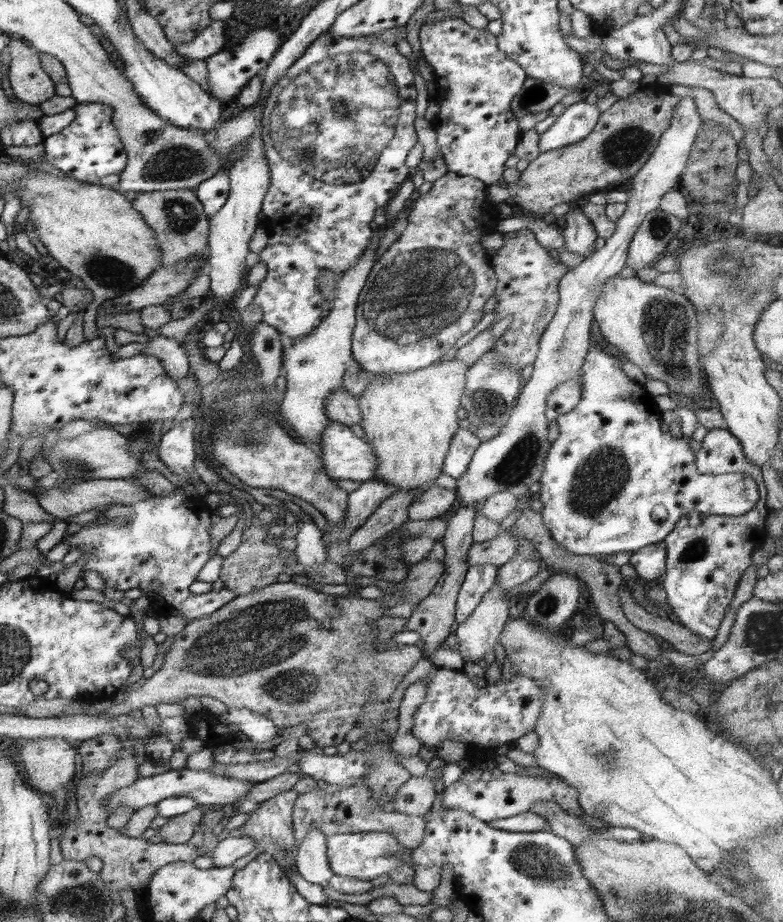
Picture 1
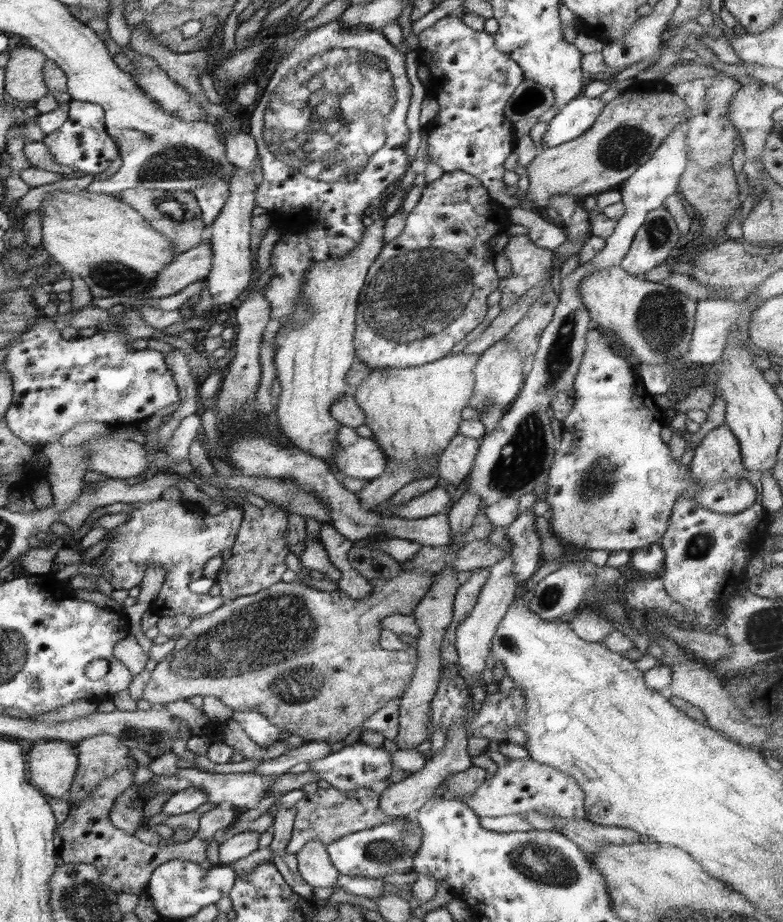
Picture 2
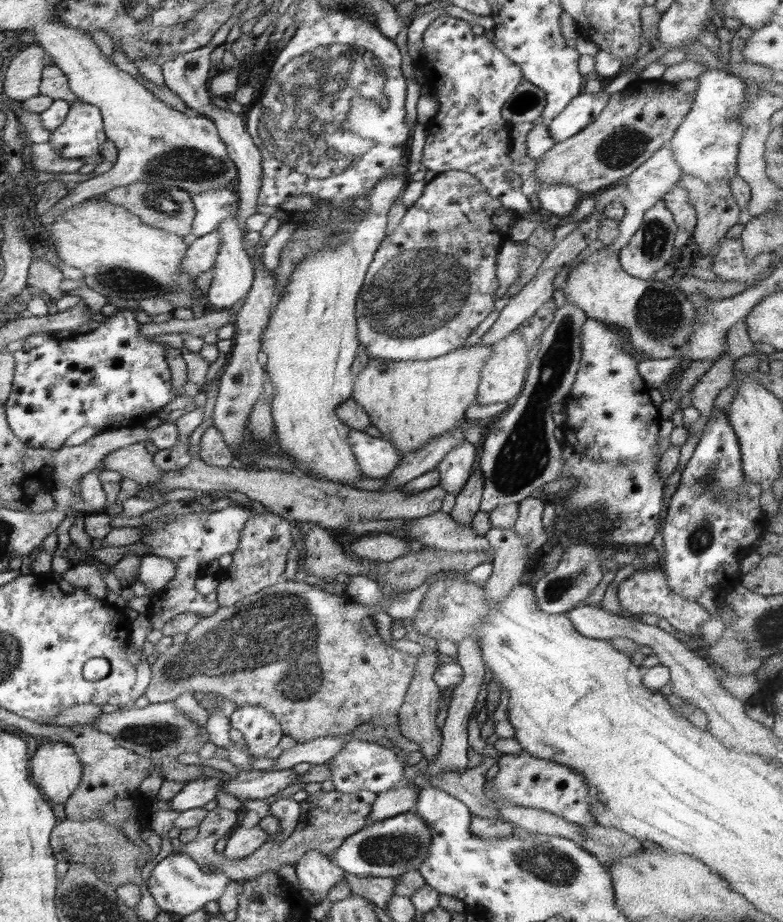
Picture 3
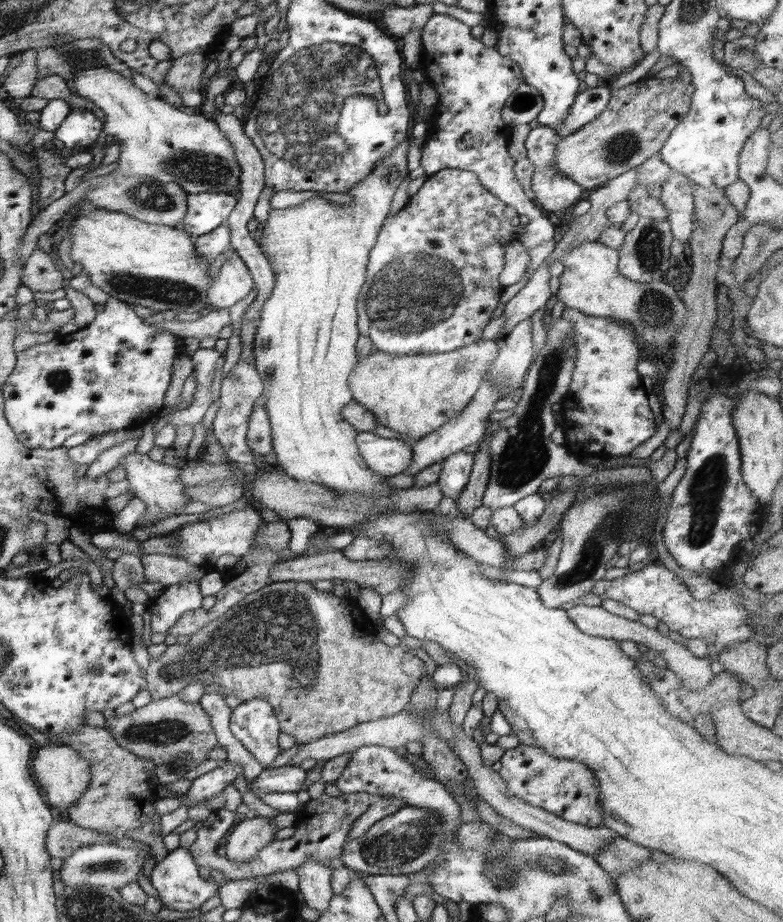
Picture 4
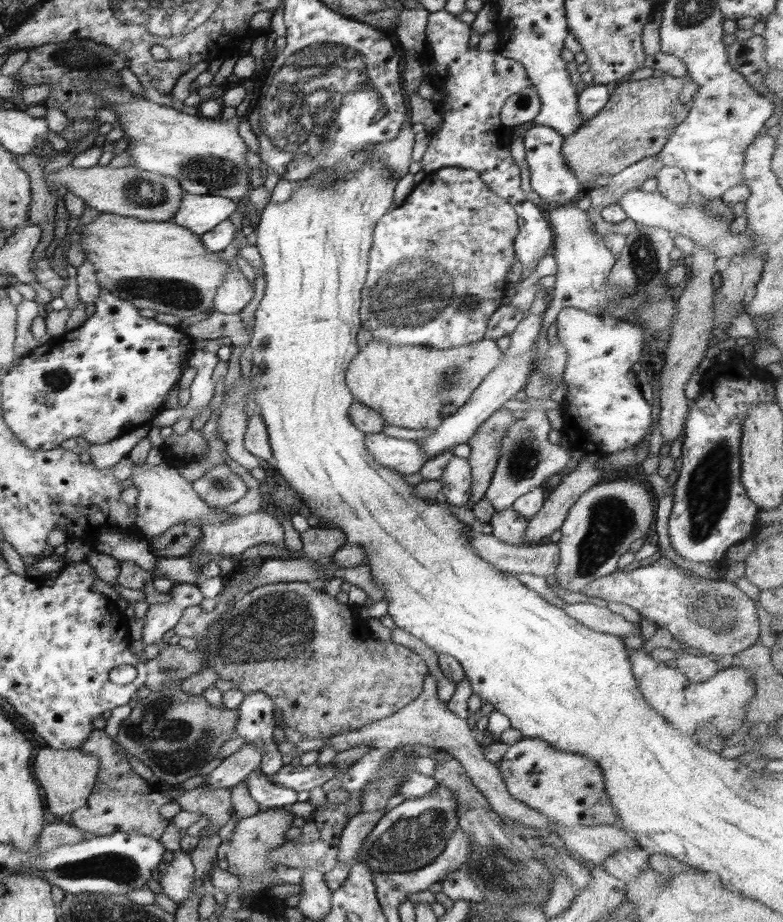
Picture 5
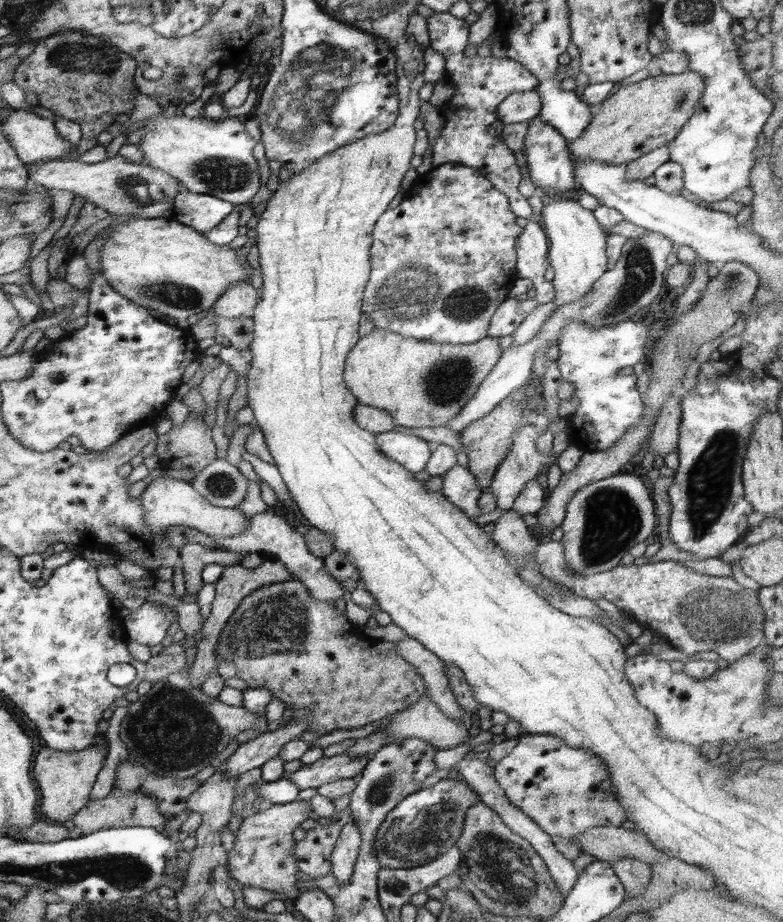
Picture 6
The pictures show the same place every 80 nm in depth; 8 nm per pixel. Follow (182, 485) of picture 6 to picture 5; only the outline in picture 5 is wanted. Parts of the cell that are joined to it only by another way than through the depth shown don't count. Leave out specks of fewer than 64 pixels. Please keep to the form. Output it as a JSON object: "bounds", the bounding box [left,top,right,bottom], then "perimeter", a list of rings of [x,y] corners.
{"bounds":[133,462,230,540],"perimeter":[[[136,462],[133,464],[133,485],[138,488],[137,497],[137,517],[135,526],[139,532],[144,534],[148,540],[152,537],[160,536],[175,524],[183,523],[185,520],[200,518],[202,525],[218,524],[226,522],[230,514],[208,506],[203,498],[195,492],[192,482],[185,479],[178,473],[177,466],[171,462],[164,462],[160,465],[152,466],[146,462]]]}

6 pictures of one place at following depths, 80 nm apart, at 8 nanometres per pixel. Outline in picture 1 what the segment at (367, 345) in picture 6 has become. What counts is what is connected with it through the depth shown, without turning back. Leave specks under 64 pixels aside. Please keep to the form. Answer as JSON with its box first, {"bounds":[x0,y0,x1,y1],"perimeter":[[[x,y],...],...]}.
{"bounds":[357,359,471,494],"perimeter":[[[456,359],[439,361],[426,368],[395,375],[376,375],[357,401],[361,410],[360,426],[370,443],[377,466],[374,479],[395,486],[397,491],[415,490],[419,494],[434,484],[442,474],[444,459],[449,451],[454,433],[459,429],[458,406],[461,405],[466,373],[471,366]]]}

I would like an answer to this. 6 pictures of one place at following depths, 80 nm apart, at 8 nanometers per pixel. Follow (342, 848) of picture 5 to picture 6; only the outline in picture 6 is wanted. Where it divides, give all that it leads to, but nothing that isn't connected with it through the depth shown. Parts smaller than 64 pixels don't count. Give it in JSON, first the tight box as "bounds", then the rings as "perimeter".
{"bounds":[330,820,360,889],"perimeter":[[[351,820],[342,827],[330,859],[331,871],[336,877],[340,889],[350,882],[360,843],[359,828]]]}

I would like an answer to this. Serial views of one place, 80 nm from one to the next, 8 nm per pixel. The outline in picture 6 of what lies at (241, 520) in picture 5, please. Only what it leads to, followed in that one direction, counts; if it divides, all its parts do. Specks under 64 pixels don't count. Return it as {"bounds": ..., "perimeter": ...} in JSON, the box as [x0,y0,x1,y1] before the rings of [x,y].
{"bounds":[216,512,348,602],"perimeter":[[[264,512],[249,516],[249,525],[237,536],[232,538],[216,538],[219,546],[234,552],[259,552],[267,557],[279,560],[286,570],[293,576],[293,580],[300,581],[312,598],[320,602],[336,602],[338,598],[347,598],[348,592],[336,578],[332,578],[324,570],[324,561],[310,552],[303,534],[294,531],[293,522],[273,512]]]}

